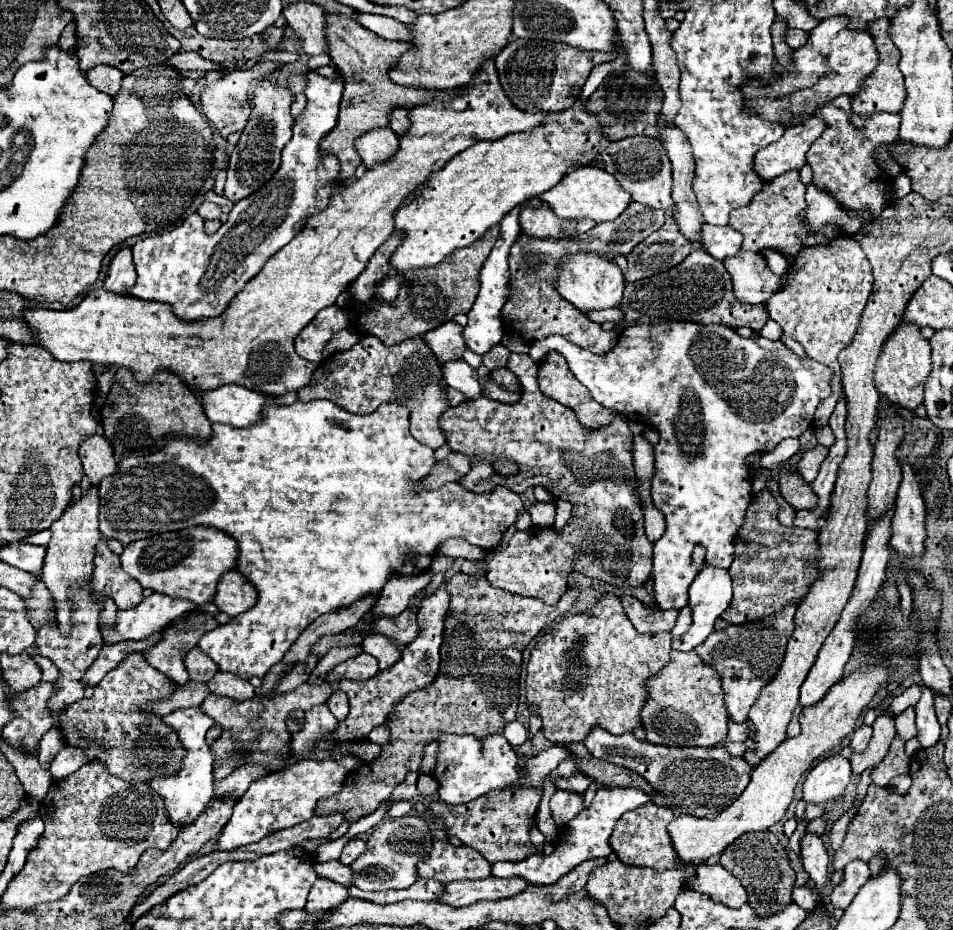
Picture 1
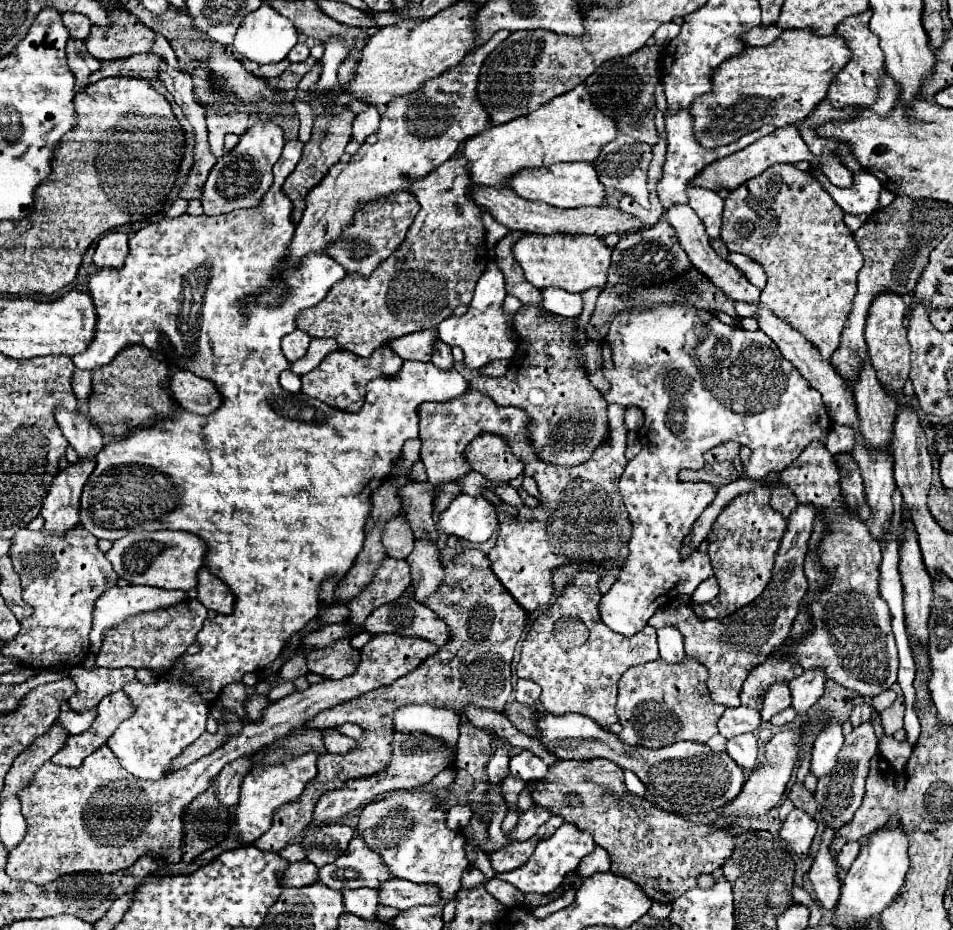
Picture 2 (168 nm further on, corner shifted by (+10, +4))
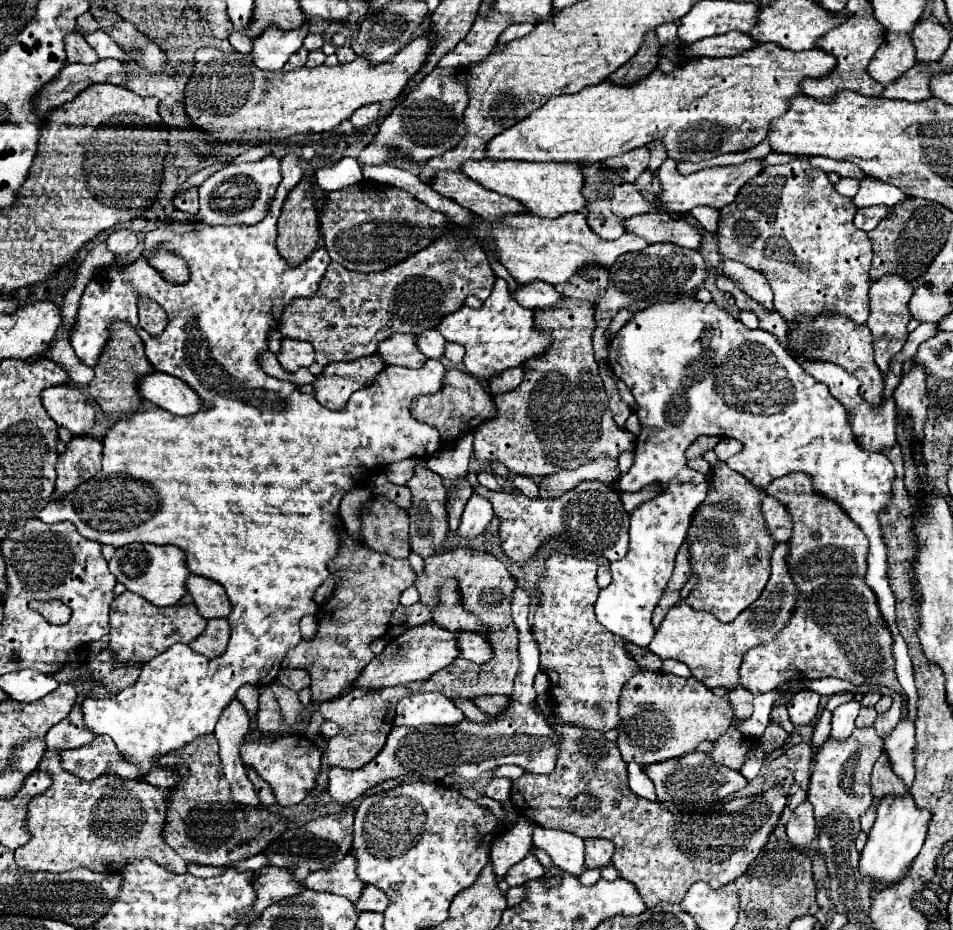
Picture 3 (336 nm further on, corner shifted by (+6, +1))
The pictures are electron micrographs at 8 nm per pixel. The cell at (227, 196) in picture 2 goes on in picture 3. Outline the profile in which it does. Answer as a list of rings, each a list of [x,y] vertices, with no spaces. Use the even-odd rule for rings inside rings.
[[[267,156],[259,162],[247,162],[247,164],[229,164],[215,174],[211,174],[201,186],[199,186],[199,212],[197,220],[209,226],[231,226],[231,224],[257,224],[261,218],[265,218],[265,212],[271,206],[271,200],[275,196],[275,190],[281,182],[281,164],[275,156]]]

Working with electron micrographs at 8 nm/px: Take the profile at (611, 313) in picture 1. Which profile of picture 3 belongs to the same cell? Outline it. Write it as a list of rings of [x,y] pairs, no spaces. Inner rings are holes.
[[[529,282],[525,286],[517,286],[513,292],[513,298],[523,306],[523,308],[547,308],[553,306],[559,298],[563,298],[553,286],[545,282]]]

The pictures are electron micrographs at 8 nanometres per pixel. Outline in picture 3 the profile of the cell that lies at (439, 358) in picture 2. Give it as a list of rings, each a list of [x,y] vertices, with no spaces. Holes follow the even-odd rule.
[[[425,330],[425,332],[421,332],[415,338],[415,342],[417,342],[417,348],[421,350],[421,354],[425,354],[427,358],[439,360],[443,356],[445,338],[437,330]]]

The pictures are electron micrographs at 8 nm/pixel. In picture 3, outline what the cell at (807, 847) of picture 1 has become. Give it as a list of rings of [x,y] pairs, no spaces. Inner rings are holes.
[[[805,800],[803,804],[799,804],[789,822],[787,822],[787,836],[789,840],[803,848],[803,846],[809,846],[815,838],[817,838],[817,828],[815,828],[815,818],[813,818],[813,806],[809,800]]]

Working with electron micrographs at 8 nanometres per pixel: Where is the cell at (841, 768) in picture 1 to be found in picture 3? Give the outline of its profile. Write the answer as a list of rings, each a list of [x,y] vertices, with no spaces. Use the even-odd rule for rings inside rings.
[[[851,700],[851,702],[845,702],[841,706],[835,708],[833,712],[833,730],[831,730],[831,738],[835,740],[845,740],[851,736],[853,728],[855,728],[855,718],[859,714],[859,708],[861,704],[857,700]]]

